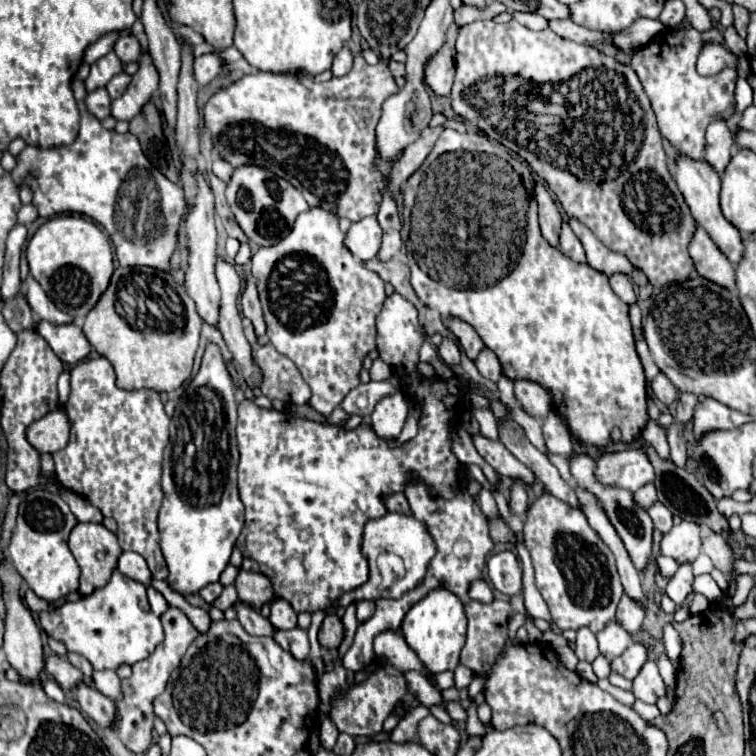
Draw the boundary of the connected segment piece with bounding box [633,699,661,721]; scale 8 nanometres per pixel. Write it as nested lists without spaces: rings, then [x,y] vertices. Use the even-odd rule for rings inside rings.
[[[638,699],[634,702],[633,707],[644,720],[652,721],[661,715],[655,704],[647,704]]]

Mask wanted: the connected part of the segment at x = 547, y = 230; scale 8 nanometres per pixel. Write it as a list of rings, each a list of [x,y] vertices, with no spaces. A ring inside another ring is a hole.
[[[536,182],[536,186],[534,186],[534,198],[538,202],[542,234],[552,246],[558,246],[558,234],[560,234],[560,224],[562,224],[562,216],[558,212],[558,206],[556,206],[554,198],[548,194],[546,186],[540,182]]]

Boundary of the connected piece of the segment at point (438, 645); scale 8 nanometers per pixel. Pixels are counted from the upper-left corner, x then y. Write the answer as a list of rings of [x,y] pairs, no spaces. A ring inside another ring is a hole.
[[[434,588],[408,610],[400,630],[408,646],[418,654],[418,658],[428,666],[432,674],[454,670],[458,666],[460,650],[464,646],[464,632],[466,632],[464,604],[454,592],[448,592],[446,588]]]

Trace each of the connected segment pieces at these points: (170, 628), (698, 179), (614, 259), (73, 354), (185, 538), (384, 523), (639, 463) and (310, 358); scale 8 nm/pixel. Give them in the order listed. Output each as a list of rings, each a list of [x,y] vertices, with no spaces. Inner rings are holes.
[[[168,608],[162,616],[162,626],[164,626],[164,640],[156,646],[156,650],[146,658],[140,660],[132,666],[132,676],[122,680],[122,702],[118,702],[118,730],[116,736],[136,754],[144,752],[150,746],[150,732],[152,732],[152,722],[154,722],[154,712],[152,712],[152,700],[164,692],[166,682],[172,674],[172,670],[180,664],[186,648],[194,642],[194,626],[188,620],[188,616],[180,608]]]
[[[680,154],[676,160],[676,168],[674,168],[674,180],[676,180],[678,190],[682,192],[686,204],[690,206],[690,212],[696,218],[698,226],[702,226],[710,234],[710,238],[730,258],[730,262],[738,264],[738,260],[744,254],[744,246],[742,246],[740,232],[724,218],[724,214],[720,210],[720,202],[718,202],[720,200],[718,198],[720,196],[720,176],[718,176],[718,172],[704,160],[692,160],[692,158]]]
[[[570,220],[570,226],[572,226],[574,234],[580,238],[582,246],[586,250],[588,264],[594,270],[600,270],[606,276],[612,276],[616,272],[622,272],[628,276],[632,274],[634,268],[624,254],[618,254],[618,252],[612,252],[610,248],[606,248],[588,228],[584,228],[584,224],[580,224],[580,220]]]
[[[40,320],[36,330],[50,344],[54,354],[66,364],[72,364],[72,366],[78,364],[92,350],[82,328],[72,322],[70,324],[52,324],[52,322]]]
[[[208,344],[198,374],[190,380],[176,404],[170,424],[170,444],[162,460],[164,502],[158,514],[160,548],[170,570],[168,584],[180,594],[196,594],[220,578],[244,526],[240,513],[245,508],[236,482],[236,408],[232,378],[220,350]]]
[[[388,512],[386,516],[378,518],[378,520],[368,520],[366,526],[364,526],[364,544],[362,544],[362,552],[364,556],[368,558],[368,564],[370,564],[370,578],[366,584],[362,584],[362,592],[360,588],[356,588],[356,596],[358,600],[378,600],[382,596],[390,596],[390,598],[400,598],[404,592],[416,588],[424,576],[426,576],[426,570],[428,570],[428,564],[432,560],[432,556],[436,554],[436,544],[428,532],[428,526],[420,520],[416,520],[414,516],[408,516],[408,514],[398,514],[398,512]],[[382,552],[394,552],[398,554],[402,560],[404,560],[404,566],[406,566],[406,574],[396,580],[388,590],[380,590],[380,582],[382,582],[382,576],[378,572],[378,566],[376,566],[376,558],[378,554]]]
[[[602,454],[596,458],[596,480],[604,486],[636,492],[654,480],[654,468],[646,454]]]
[[[310,208],[308,212],[302,212],[284,240],[268,248],[260,248],[252,256],[252,274],[258,284],[270,344],[298,366],[312,388],[310,406],[328,416],[340,400],[360,384],[358,372],[362,368],[362,360],[376,348],[374,318],[382,310],[386,298],[384,282],[376,272],[366,270],[350,254],[344,246],[344,232],[338,228],[338,218],[324,208]]]

